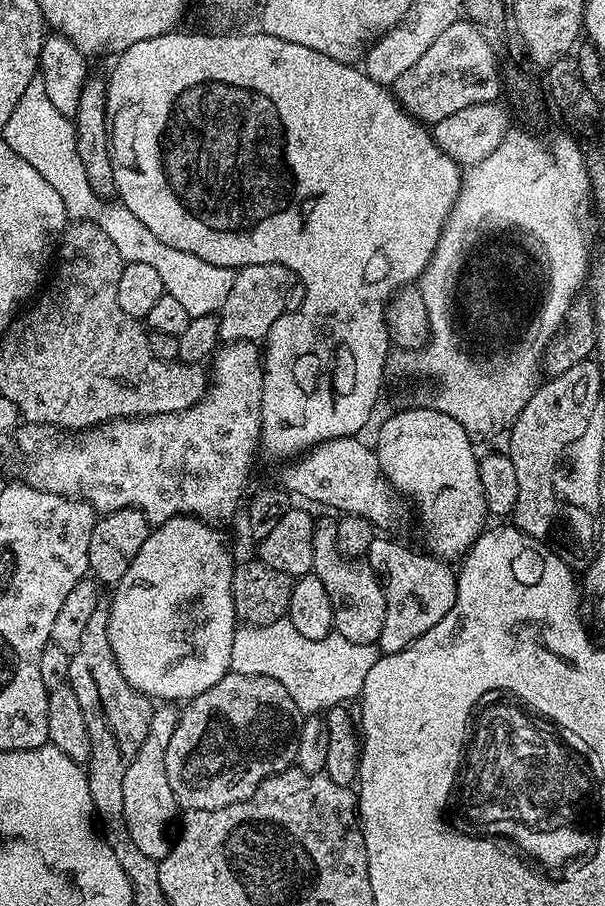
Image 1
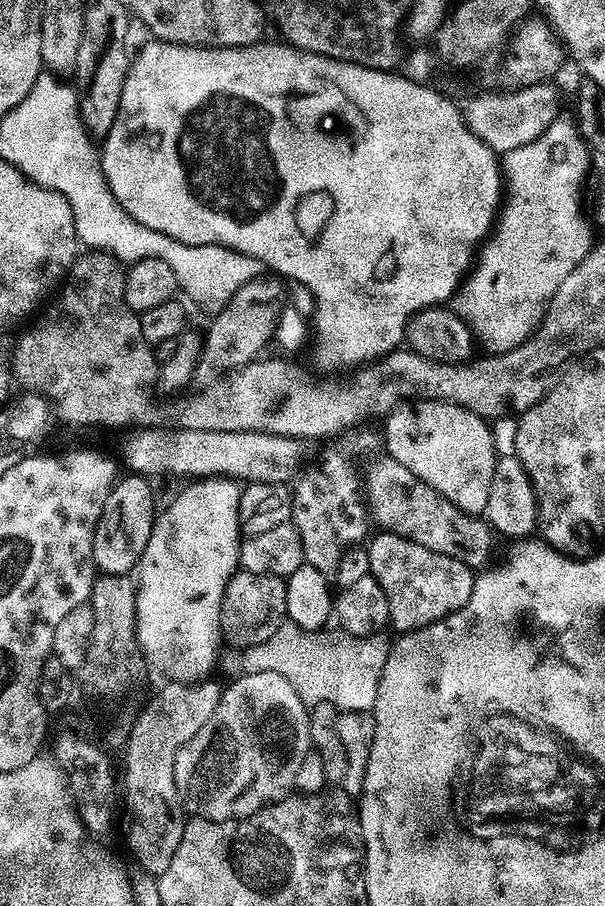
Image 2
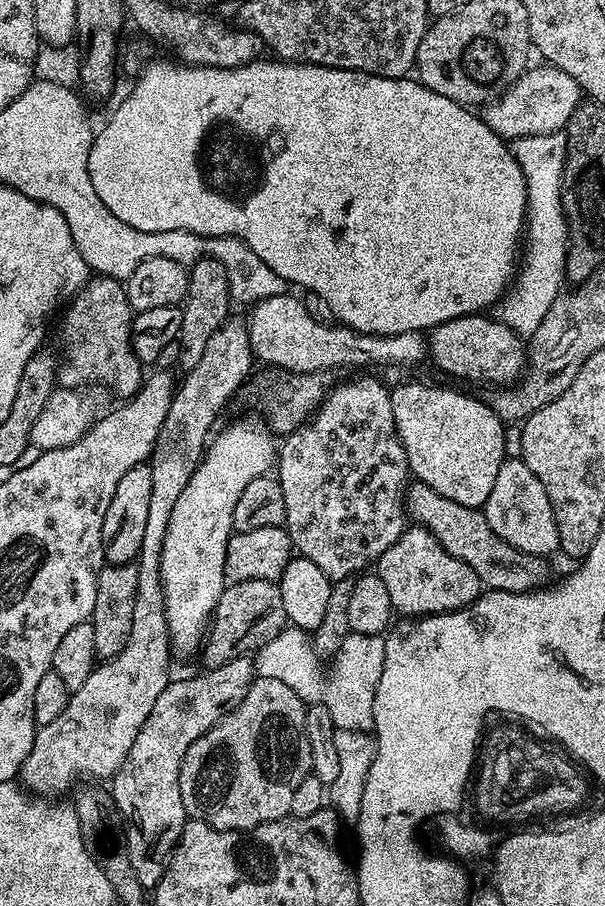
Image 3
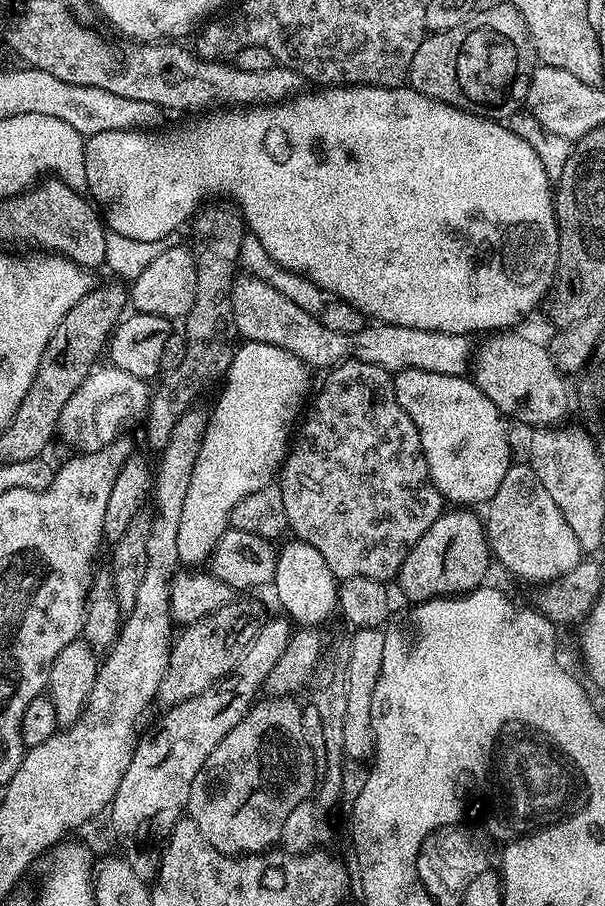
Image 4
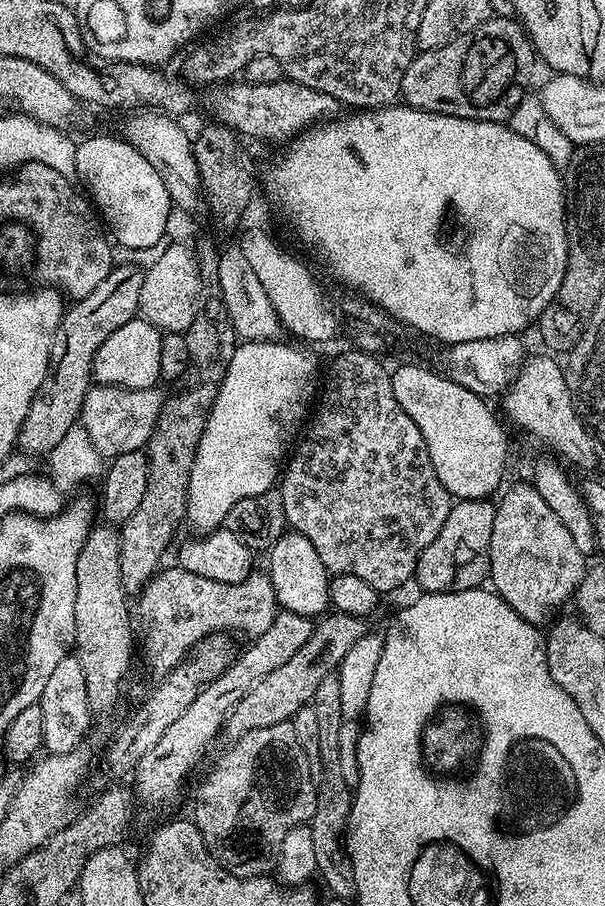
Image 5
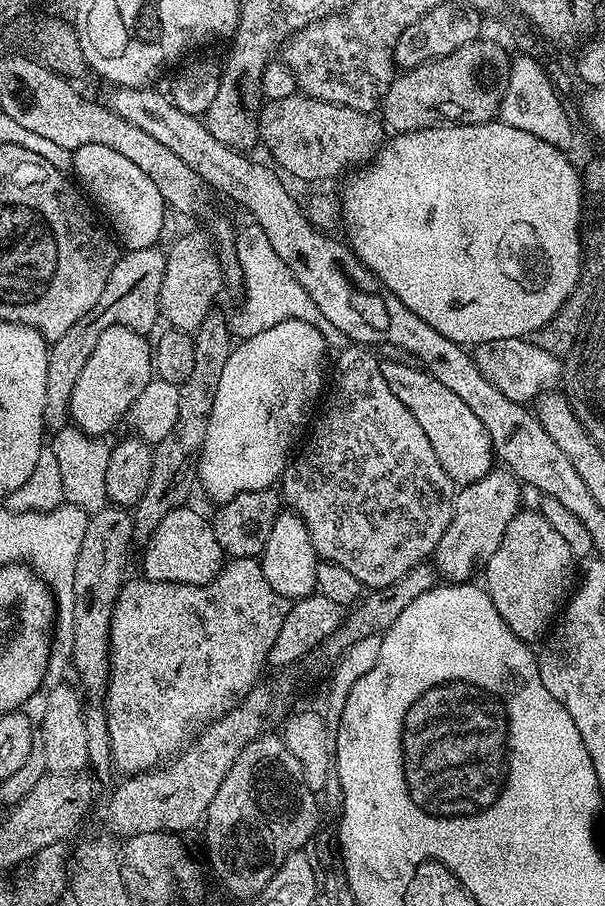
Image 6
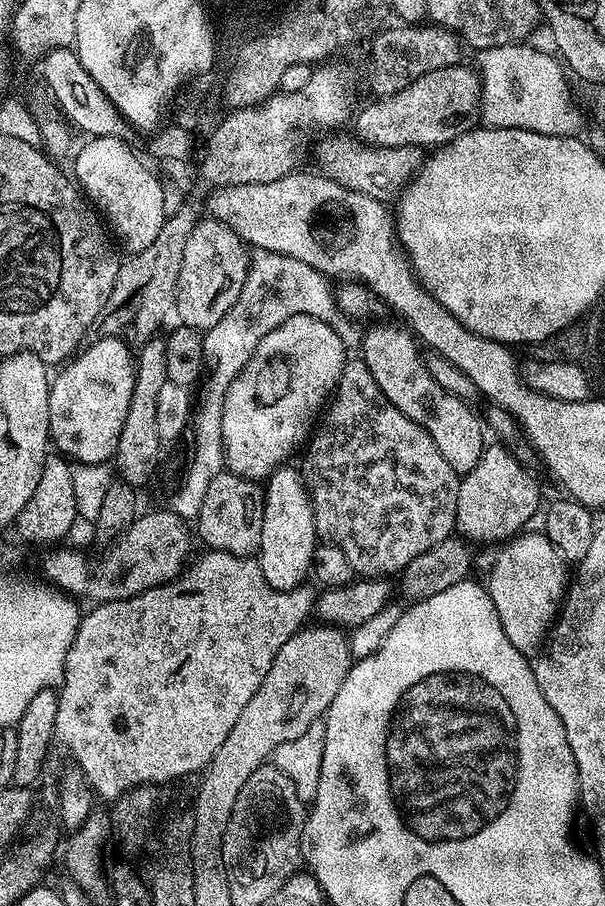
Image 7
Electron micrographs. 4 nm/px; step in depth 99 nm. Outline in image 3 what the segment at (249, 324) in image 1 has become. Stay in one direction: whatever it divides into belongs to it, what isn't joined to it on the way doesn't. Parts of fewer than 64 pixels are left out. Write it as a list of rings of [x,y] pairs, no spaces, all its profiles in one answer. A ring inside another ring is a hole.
[[[230,318],[210,338],[202,358],[194,361],[189,367],[192,369],[189,370],[188,377],[177,387],[176,395],[170,402],[170,410],[166,414],[166,422],[162,422],[162,430],[158,434],[155,446],[152,447],[150,457],[154,483],[150,489],[150,515],[146,517],[142,550],[135,561],[138,570],[138,594],[134,598],[134,626],[130,626],[130,638],[124,649],[111,660],[97,663],[92,669],[90,678],[86,678],[86,682],[82,682],[82,686],[71,693],[66,710],[63,710],[54,722],[37,727],[34,746],[20,768],[19,779],[25,789],[36,794],[64,792],[71,784],[79,785],[84,782],[79,780],[84,780],[87,776],[105,776],[105,778],[115,776],[130,746],[134,746],[134,738],[138,738],[138,730],[142,730],[146,718],[150,718],[150,710],[154,710],[154,702],[158,702],[158,694],[162,694],[162,690],[166,690],[166,686],[170,683],[168,623],[164,609],[164,587],[160,577],[160,559],[162,542],[166,542],[166,526],[170,526],[170,514],[173,513],[182,490],[186,490],[194,470],[204,458],[206,445],[217,427],[216,419],[219,418],[220,411],[227,406],[228,399],[243,386],[252,364],[254,365],[254,357],[248,325],[241,321],[239,324],[236,318]]]

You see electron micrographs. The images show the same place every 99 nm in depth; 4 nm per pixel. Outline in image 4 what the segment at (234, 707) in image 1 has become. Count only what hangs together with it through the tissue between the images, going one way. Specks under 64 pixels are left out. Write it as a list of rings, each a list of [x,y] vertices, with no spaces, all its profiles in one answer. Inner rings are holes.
[[[288,696],[264,699],[257,699],[242,722],[238,722],[238,726],[234,726],[234,730],[230,730],[218,746],[214,746],[210,758],[202,762],[202,770],[194,774],[194,782],[190,786],[187,819],[196,823],[214,850],[225,852],[228,856],[260,852],[275,845],[272,843],[280,840],[286,818],[290,818],[294,806],[309,799],[318,784],[318,760],[304,733],[301,705],[296,705],[292,701],[295,699]]]

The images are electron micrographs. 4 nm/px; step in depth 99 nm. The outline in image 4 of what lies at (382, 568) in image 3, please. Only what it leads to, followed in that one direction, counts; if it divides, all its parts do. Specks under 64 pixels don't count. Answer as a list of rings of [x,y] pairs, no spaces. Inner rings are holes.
[[[445,510],[440,513],[422,534],[412,549],[406,554],[405,560],[400,566],[398,581],[400,588],[409,596],[409,601],[423,602],[426,600],[438,600],[441,598],[455,598],[473,592],[475,588],[481,587],[485,583],[484,575],[488,572],[488,560],[490,564],[490,549],[488,547],[488,538],[484,530],[484,520],[476,517],[472,510]]]

